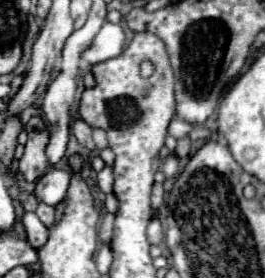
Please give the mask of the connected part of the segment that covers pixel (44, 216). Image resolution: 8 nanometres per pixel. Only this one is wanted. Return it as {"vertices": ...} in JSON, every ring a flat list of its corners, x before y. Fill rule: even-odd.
{"vertices":[[39,203,39,205,37,205,37,209,35,209,35,213,39,215,39,219,41,219,47,227,51,227,51,225,53,225,53,221,55,221,55,207,53,207,53,205]]}

